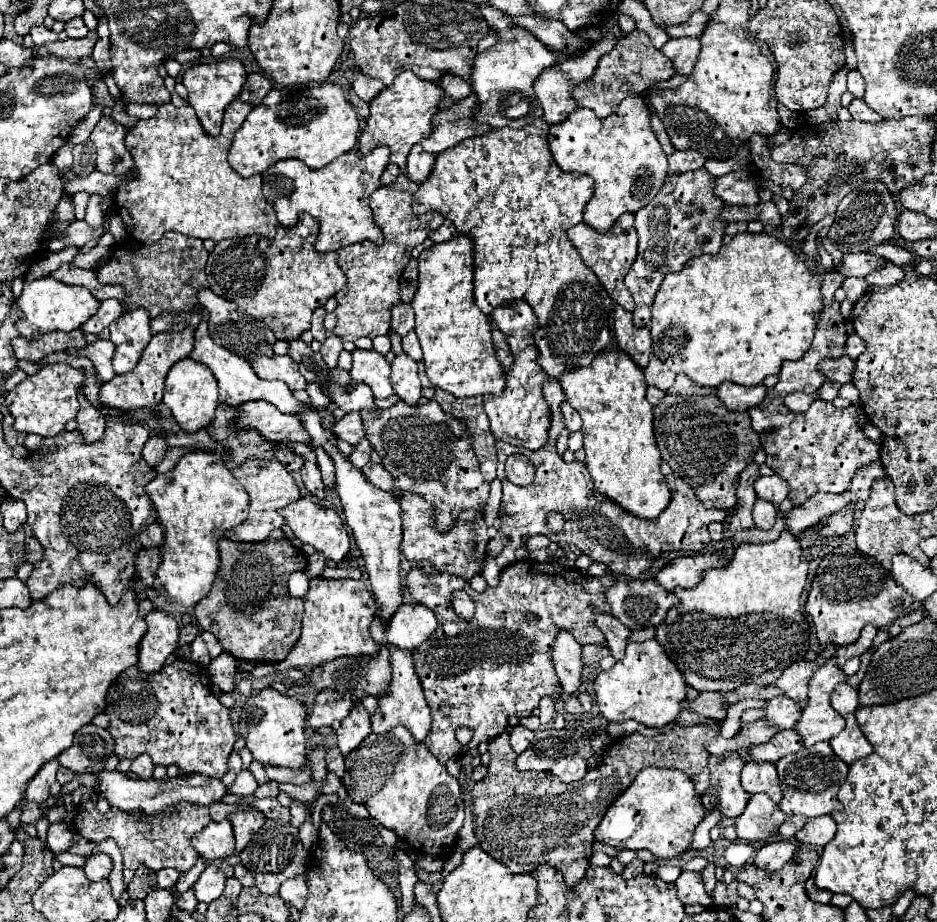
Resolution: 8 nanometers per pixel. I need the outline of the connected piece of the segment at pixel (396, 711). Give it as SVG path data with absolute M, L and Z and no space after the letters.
M394 645L388 647L390 651L390 669L392 669L392 679L388 685L388 693L378 699L378 709L372 715L372 731L374 733L386 733L394 729L394 725L404 725L418 743L424 741L424 737L430 733L430 709L422 697L422 685L418 681L418 675L414 673L414 663L412 663L412 651L408 649L398 649Z

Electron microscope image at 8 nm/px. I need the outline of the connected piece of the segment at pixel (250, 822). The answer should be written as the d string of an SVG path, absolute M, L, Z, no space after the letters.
M250 807L246 811L238 811L228 815L228 821L234 827L234 835L236 835L236 853L240 853L248 841L252 839L252 835L266 823L266 817L262 811Z

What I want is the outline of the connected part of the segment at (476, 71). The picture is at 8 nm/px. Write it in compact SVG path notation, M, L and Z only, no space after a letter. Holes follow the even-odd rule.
M504 21L498 29L494 29L498 33L498 41L492 49L478 53L478 57L474 59L474 67L470 73L470 85L472 91L476 93L478 101L482 103L480 111L476 113L476 121L480 123L488 123L490 127L512 127L512 129L522 129L528 123L532 123L534 119L542 119L542 109L536 103L536 93L532 89L532 85L536 83L538 75L548 69L554 67L558 63L558 57L554 57L554 53L550 53L546 49L546 45L542 45L542 41L538 41L532 33L528 33L526 29L514 25L512 21ZM522 99L528 99L532 103L532 109L528 115L518 117L518 119L510 119L506 115L506 109L510 109L512 105L520 103Z

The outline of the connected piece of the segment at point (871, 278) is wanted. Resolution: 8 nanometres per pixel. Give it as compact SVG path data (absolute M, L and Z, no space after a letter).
M890 261L880 271L866 275L868 285L894 285L894 283L900 283L900 279L904 279L904 271Z

